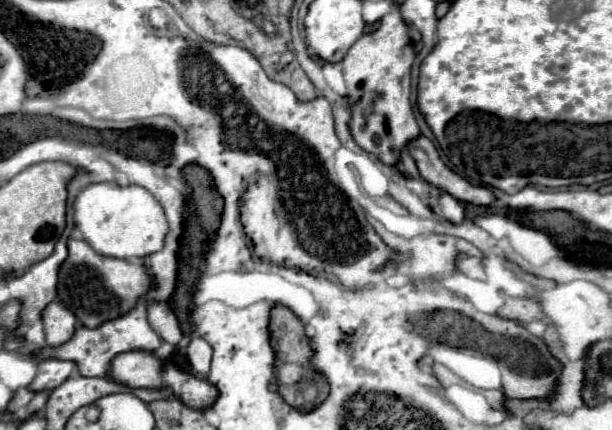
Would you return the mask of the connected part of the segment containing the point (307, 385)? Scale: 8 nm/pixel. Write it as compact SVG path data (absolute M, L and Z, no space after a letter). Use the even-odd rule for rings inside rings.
M283 306L273 308L271 312L271 336L273 336L273 348L275 348L275 376L279 380L279 392L283 400L303 412L315 410L329 392L329 382L323 374L319 374L311 364L311 344L305 334L305 324Z

